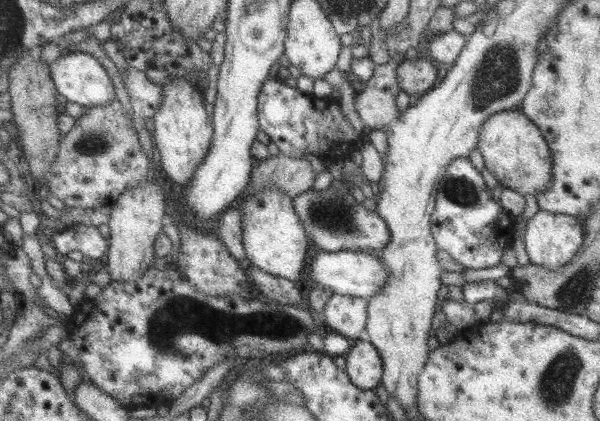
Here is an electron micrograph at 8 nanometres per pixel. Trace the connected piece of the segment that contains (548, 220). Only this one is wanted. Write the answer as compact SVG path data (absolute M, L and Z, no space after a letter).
M537 210L522 228L519 234L523 238L529 264L551 270L551 272L565 266L583 243L584 229L575 217L563 213Z

